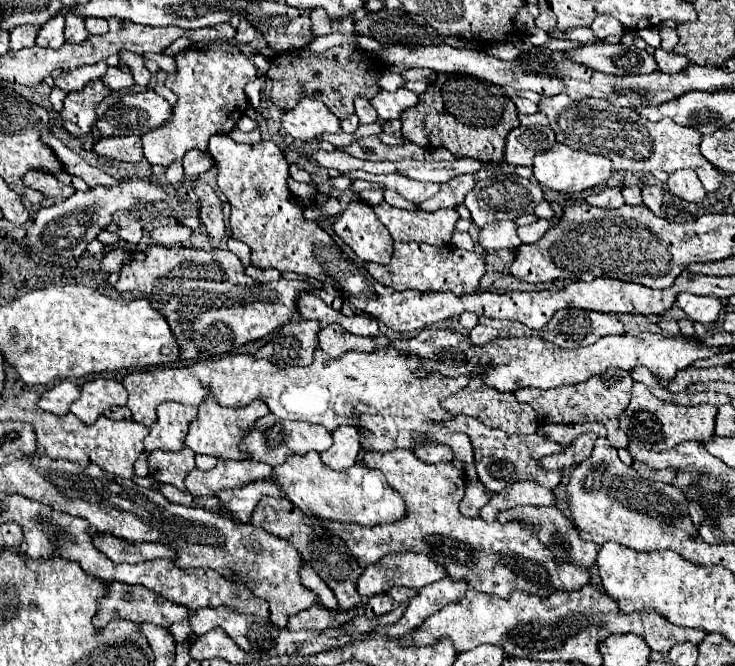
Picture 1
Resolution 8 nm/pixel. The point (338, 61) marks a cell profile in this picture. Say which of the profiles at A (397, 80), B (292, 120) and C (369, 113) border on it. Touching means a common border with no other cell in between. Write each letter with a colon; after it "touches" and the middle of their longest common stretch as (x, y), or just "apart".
A: touches (379, 79)
B: touches (317, 100)
C: touches (356, 98)

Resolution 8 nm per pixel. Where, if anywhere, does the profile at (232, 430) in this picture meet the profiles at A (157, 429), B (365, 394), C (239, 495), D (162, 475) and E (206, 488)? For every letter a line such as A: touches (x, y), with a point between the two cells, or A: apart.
A: touches (189, 425)
B: touches (242, 405)
C: apart
D: touches (190, 448)
E: touches (232, 459)

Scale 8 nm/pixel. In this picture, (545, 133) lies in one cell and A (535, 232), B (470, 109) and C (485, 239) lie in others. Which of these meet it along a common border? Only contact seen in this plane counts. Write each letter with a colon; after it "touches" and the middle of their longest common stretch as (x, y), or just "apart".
A: apart
B: touches (505, 141)
C: apart

